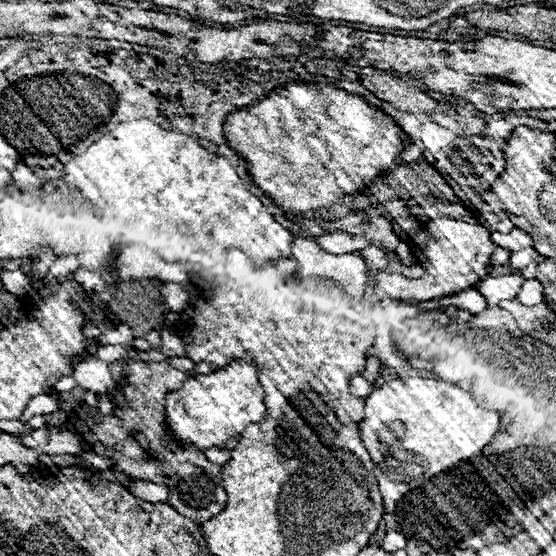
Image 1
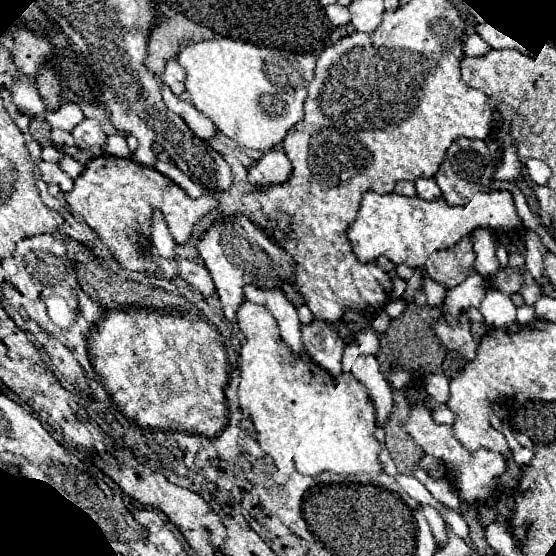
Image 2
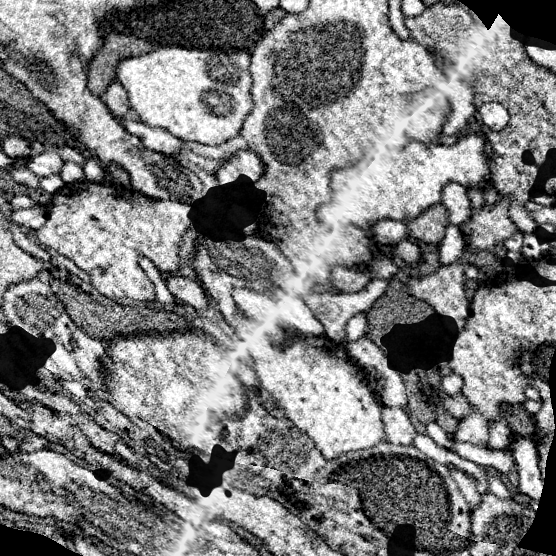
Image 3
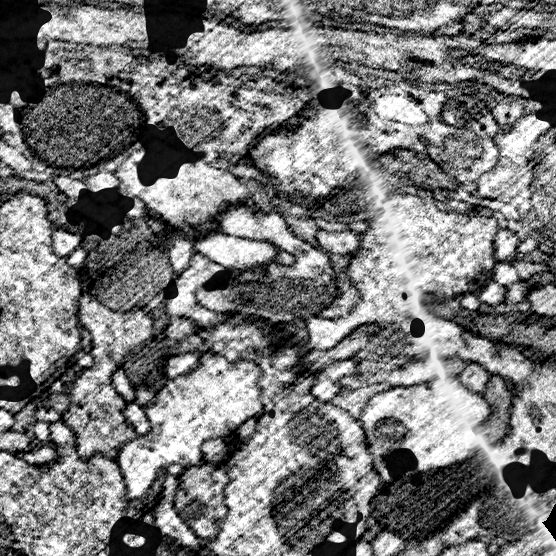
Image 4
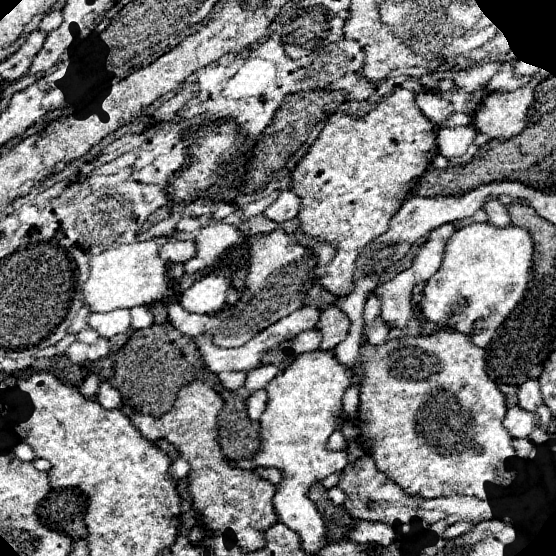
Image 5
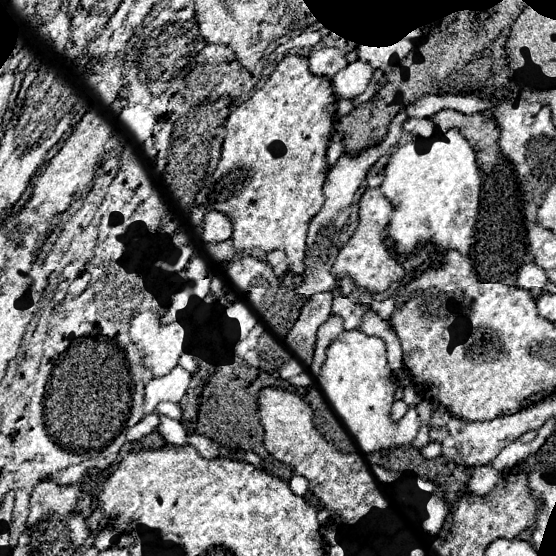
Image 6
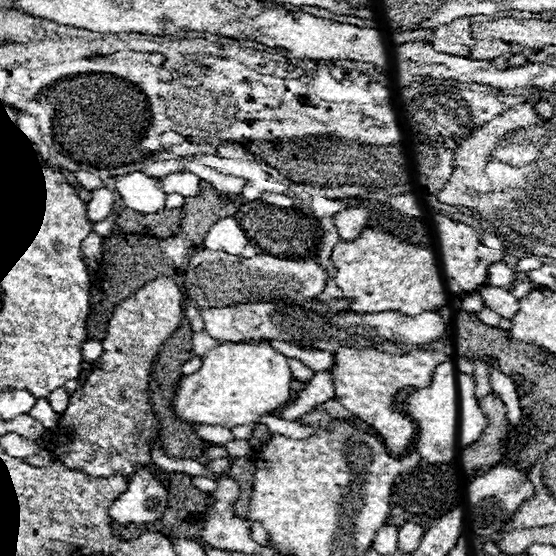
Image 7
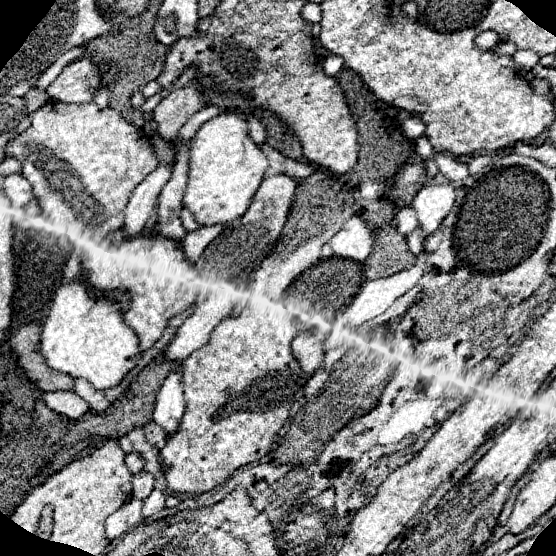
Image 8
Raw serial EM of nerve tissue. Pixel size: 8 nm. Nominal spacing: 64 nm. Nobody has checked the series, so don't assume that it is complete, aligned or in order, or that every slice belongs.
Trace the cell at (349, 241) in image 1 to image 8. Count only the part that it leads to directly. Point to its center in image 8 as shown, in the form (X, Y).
(308, 351)

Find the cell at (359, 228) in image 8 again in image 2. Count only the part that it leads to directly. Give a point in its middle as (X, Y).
(286, 318)

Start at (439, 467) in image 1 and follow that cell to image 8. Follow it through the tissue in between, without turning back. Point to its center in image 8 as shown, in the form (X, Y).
(81, 336)

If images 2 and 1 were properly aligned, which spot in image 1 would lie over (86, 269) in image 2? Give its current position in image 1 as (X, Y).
(431, 181)

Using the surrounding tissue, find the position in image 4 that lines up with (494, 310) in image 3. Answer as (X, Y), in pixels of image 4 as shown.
(56, 335)

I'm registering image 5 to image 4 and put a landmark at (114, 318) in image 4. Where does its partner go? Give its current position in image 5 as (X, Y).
(178, 417)

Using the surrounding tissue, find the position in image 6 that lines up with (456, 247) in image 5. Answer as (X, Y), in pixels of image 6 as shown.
(397, 180)

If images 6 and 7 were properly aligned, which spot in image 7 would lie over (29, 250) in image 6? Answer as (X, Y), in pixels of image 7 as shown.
(218, 29)

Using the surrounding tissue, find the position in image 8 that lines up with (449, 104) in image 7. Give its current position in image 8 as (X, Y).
(311, 546)

